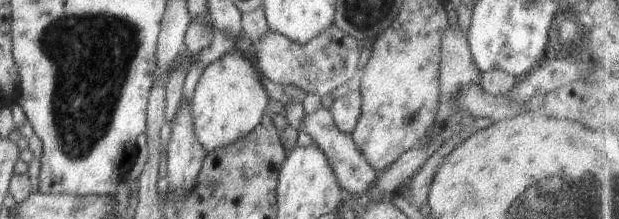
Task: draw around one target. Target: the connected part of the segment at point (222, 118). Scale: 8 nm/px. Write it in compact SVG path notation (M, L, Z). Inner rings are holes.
M237 51L225 52L202 71L190 102L198 142L206 153L233 144L261 123L261 118L268 113L269 103L265 87L258 80L252 63Z

